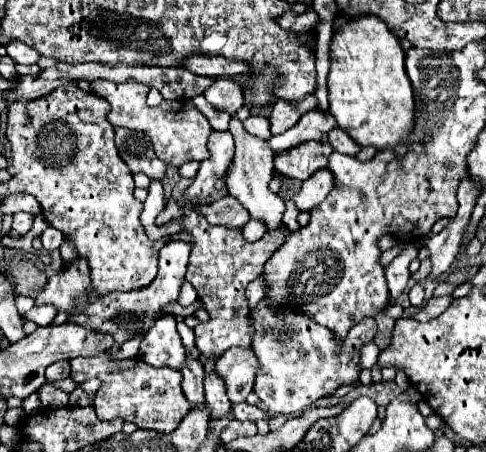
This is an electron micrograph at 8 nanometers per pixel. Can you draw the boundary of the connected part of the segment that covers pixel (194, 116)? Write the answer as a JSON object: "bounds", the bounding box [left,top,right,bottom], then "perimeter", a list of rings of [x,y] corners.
{"bounds":[92,80,210,166],"perimeter":[[[96,80],[92,82],[92,92],[96,96],[102,96],[104,100],[110,102],[112,110],[108,114],[108,120],[112,126],[124,126],[130,130],[140,130],[144,134],[150,136],[152,148],[156,152],[156,156],[160,160],[164,160],[170,166],[182,166],[190,160],[202,162],[206,160],[208,148],[208,136],[210,136],[210,124],[208,120],[202,116],[202,112],[198,112],[198,108],[194,106],[192,100],[164,100],[160,106],[156,108],[148,108],[146,106],[146,97],[150,88],[138,82],[124,82],[124,84],[114,84],[108,80]]]}

